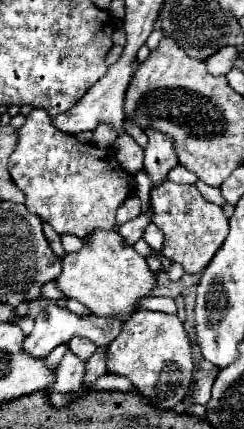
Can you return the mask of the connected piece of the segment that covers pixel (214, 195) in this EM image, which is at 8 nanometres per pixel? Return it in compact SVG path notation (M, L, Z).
M199 180L195 186L197 186L197 190L201 190L201 194L205 196L205 200L209 200L209 202L215 202L215 204L219 204L219 206L223 206L223 204L225 204L225 200L223 200L223 196L221 196L219 188L207 186L207 184L205 184L205 182L201 182L201 180Z

